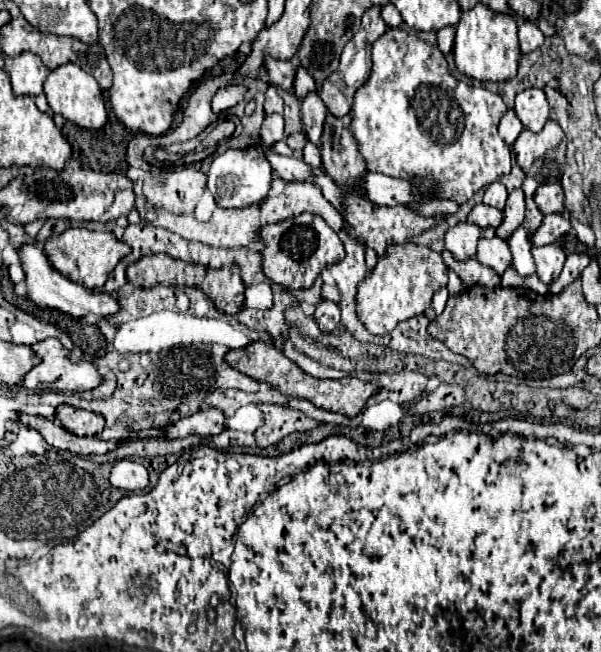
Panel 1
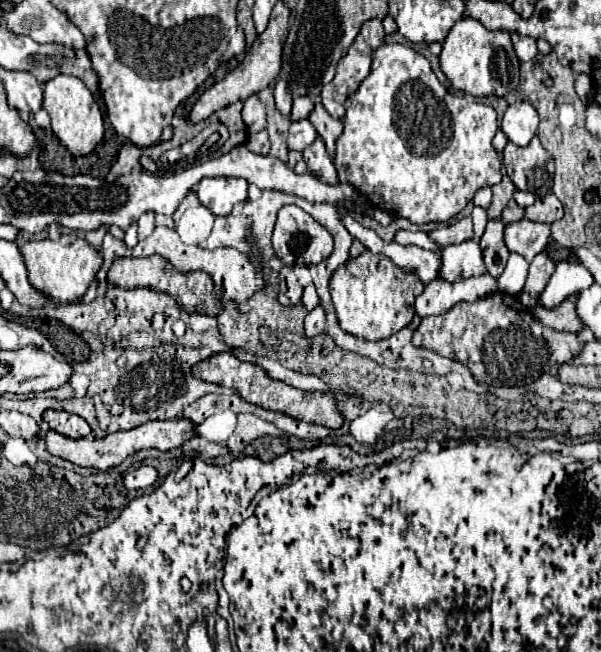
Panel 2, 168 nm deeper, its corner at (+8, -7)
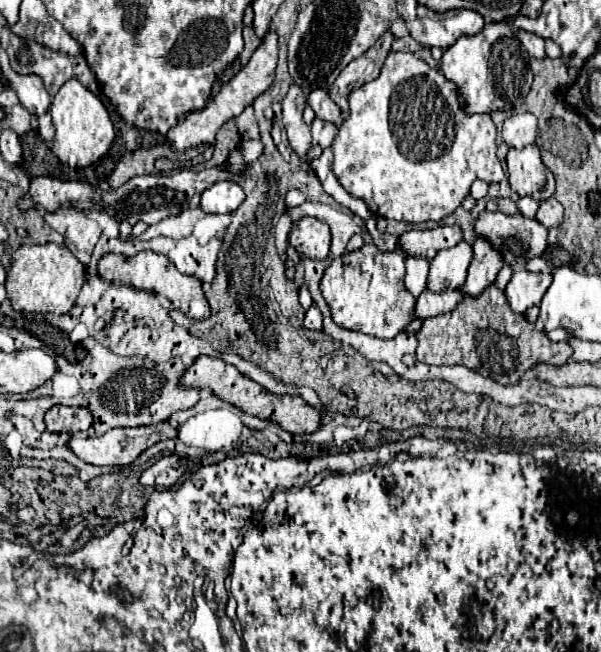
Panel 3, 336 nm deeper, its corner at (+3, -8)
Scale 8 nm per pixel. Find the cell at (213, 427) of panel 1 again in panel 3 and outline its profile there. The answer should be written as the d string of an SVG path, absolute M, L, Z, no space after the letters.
M159 422L159 424L151 424L151 426L139 426L139 428L113 428L99 438L71 436L69 448L81 460L85 460L89 464L95 464L95 466L123 466L123 464L131 464L149 446L153 446L161 440L167 440L167 438L175 438L175 436L177 436L177 428L173 428L169 422Z

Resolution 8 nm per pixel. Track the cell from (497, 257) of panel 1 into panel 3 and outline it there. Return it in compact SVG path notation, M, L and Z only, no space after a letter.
M463 240L451 248L439 250L435 258L429 262L427 290L443 292L443 290L461 288L465 282L471 258L473 258L473 250Z

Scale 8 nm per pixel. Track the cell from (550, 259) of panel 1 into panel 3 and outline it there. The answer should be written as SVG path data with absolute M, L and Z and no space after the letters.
M519 270L513 274L511 282L505 288L507 302L513 312L525 314L525 310L541 302L545 288L549 288L549 276L535 274L529 270Z

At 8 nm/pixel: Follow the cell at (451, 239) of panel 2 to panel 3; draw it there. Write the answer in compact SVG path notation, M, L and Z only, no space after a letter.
M439 226L433 230L409 230L403 232L397 240L397 250L405 258L419 256L431 260L435 252L441 248L451 248L453 244L461 242L461 230L457 226Z

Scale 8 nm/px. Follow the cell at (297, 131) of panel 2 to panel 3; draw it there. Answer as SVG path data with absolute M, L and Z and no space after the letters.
M315 118L311 124L311 134L313 134L313 146L319 144L321 148L329 148L333 144L333 138L337 134L337 126L333 122L325 122Z

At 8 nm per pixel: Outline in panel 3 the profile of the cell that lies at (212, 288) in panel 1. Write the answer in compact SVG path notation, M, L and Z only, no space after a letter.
M139 252L135 256L119 256L119 254L105 254L99 264L97 264L97 272L105 282L115 282L115 284L125 284L125 286L133 286L137 290L147 290L147 292L157 292L161 296L165 296L177 310L181 310L185 316L189 318L197 318L203 320L205 316L209 316L209 302L205 300L201 282L195 276L187 276L181 274L175 264L171 260L167 260L161 254L155 252Z

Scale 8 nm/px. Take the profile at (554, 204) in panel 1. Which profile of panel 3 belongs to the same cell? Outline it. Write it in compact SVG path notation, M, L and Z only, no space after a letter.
M547 198L541 202L537 216L535 216L545 228L555 228L563 222L563 206L555 198Z

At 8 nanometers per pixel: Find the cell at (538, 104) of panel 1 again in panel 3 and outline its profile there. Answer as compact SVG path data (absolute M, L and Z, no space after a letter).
M521 112L521 114L513 114L503 122L503 130L501 130L503 142L509 148L525 148L529 144L535 144L537 138L537 118L529 112Z

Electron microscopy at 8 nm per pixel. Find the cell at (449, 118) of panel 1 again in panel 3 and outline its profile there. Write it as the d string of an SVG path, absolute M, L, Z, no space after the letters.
M389 52L377 80L349 94L351 114L339 126L333 142L333 174L341 186L367 204L375 216L425 222L441 220L457 210L475 180L501 182L505 174L495 156L497 128L489 114L465 116L457 102L457 88L439 72L429 68L411 52Z

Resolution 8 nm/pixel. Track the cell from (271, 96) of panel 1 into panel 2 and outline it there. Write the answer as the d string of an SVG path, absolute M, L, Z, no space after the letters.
M250 95L244 101L244 109L242 109L242 119L248 125L250 133L258 133L266 127L266 107L264 103L258 99L258 95Z

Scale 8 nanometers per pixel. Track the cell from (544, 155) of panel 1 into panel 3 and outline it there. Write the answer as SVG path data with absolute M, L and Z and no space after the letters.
M535 144L523 150L511 148L507 154L509 186L519 196L531 196L535 200L547 200L555 192L555 178L541 162L539 148Z

